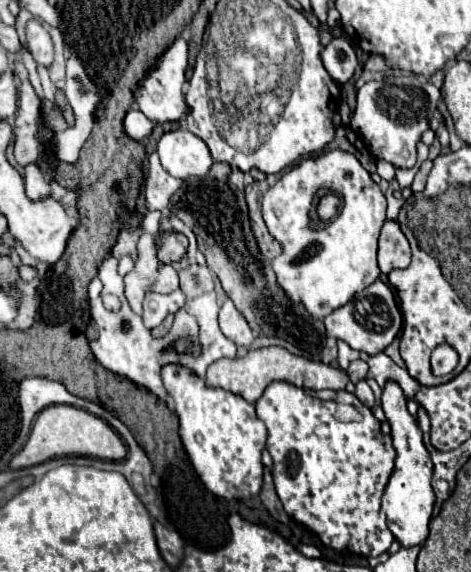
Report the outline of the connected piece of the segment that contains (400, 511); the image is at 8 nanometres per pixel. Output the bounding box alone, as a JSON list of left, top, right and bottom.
[380,382,434,548]

